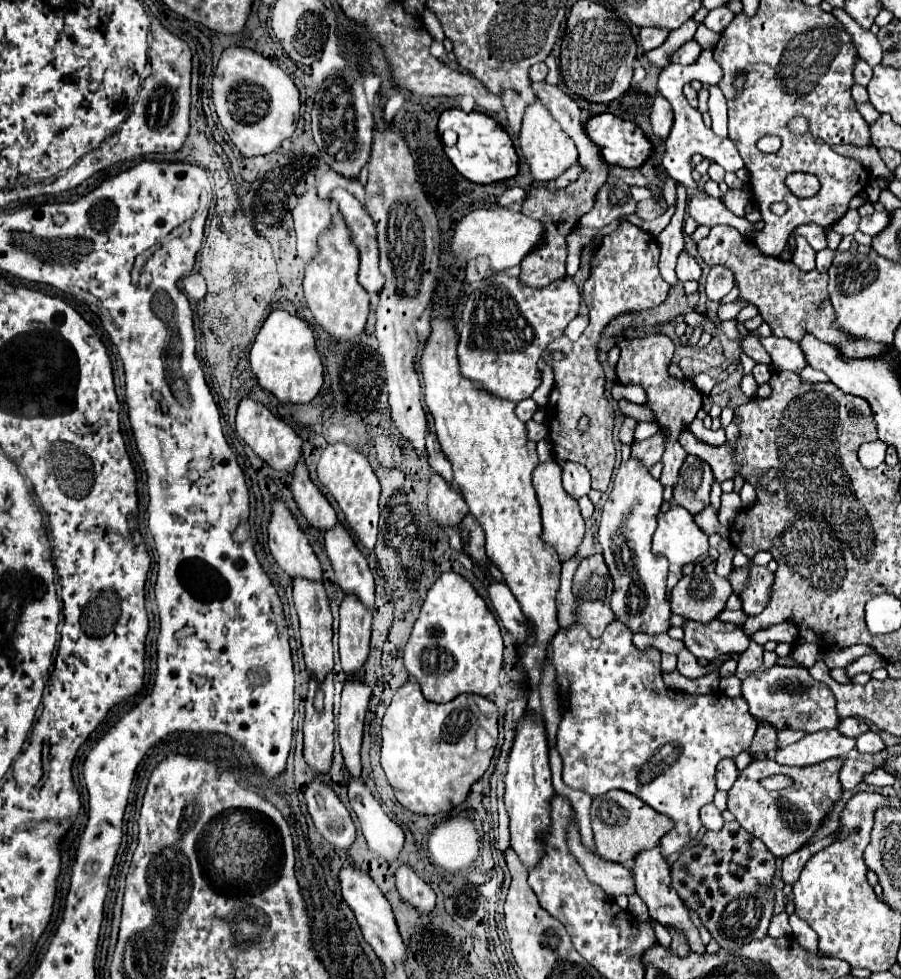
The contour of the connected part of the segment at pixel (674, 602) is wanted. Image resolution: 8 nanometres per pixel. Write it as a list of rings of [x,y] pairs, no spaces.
[[[696,565],[692,575],[686,575],[670,591],[670,607],[674,615],[692,619],[698,623],[708,623],[724,611],[732,587],[728,579],[716,573],[706,573]]]

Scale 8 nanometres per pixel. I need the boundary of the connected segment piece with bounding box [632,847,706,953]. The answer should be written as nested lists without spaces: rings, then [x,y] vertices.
[[[660,847],[650,849],[650,851],[642,851],[636,859],[634,859],[634,881],[636,881],[636,893],[642,897],[642,901],[648,905],[648,913],[654,921],[658,921],[664,927],[674,927],[680,929],[682,933],[686,933],[686,941],[688,941],[688,949],[694,953],[706,953],[706,947],[700,941],[698,929],[694,927],[694,923],[690,921],[690,915],[682,903],[682,899],[678,897],[678,893],[674,893],[674,889],[668,889],[672,885],[670,881],[670,867],[666,863],[666,859],[662,857]]]

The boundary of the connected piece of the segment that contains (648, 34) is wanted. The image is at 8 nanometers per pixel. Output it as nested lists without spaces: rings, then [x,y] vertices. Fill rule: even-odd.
[[[642,27],[640,29],[640,41],[642,41],[642,47],[646,51],[652,51],[656,47],[660,47],[666,37],[668,37],[668,29],[658,29],[658,27]]]

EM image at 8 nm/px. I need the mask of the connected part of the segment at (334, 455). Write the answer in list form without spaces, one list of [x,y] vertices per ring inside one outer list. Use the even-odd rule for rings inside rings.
[[[346,443],[328,445],[318,463],[318,479],[334,495],[334,499],[338,501],[340,509],[346,515],[348,525],[354,529],[354,533],[358,535],[362,545],[372,551],[376,545],[376,535],[378,535],[380,483],[372,471],[368,459],[362,453],[350,449]]]

